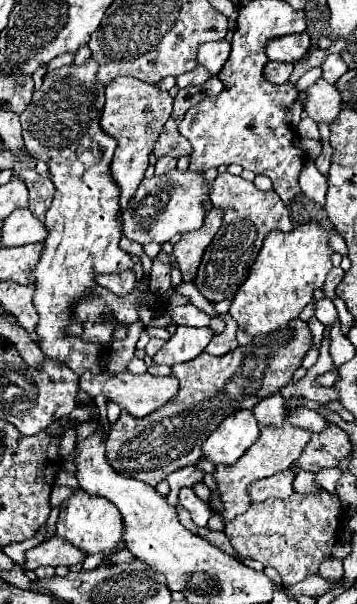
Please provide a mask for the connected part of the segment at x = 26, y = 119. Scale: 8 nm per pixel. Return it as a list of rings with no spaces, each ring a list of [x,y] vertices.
[[[88,58],[82,66],[62,66],[50,74],[44,76],[42,86],[34,90],[30,106],[20,114],[20,124],[22,124],[22,138],[26,142],[26,150],[34,154],[36,158],[44,160],[48,164],[48,176],[56,186],[54,200],[50,210],[46,212],[46,226],[48,226],[48,238],[44,240],[46,248],[42,252],[40,262],[36,264],[34,270],[34,284],[36,284],[36,296],[34,296],[34,306],[38,310],[40,322],[38,322],[38,336],[40,336],[40,348],[48,358],[60,360],[68,364],[76,374],[84,374],[86,370],[90,372],[100,372],[102,368],[98,366],[98,358],[104,346],[84,342],[80,338],[82,326],[74,324],[72,318],[72,308],[76,302],[84,300],[90,292],[92,286],[96,286],[94,276],[98,272],[122,272],[128,268],[134,268],[136,264],[132,258],[120,250],[118,242],[122,238],[122,224],[118,222],[120,216],[120,188],[110,176],[110,162],[116,150],[116,142],[112,136],[108,136],[102,126],[102,106],[104,106],[104,86],[98,86],[96,80],[98,64]]]

